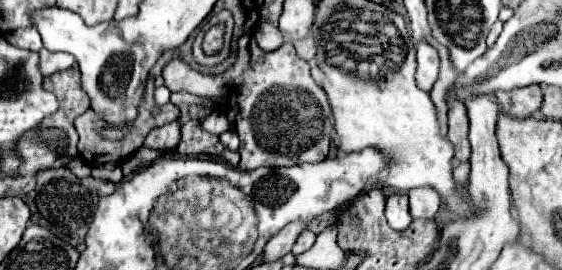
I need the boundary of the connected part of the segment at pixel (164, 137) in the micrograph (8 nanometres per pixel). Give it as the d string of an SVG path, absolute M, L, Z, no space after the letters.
M179 120L165 124L161 128L155 128L143 142L145 148L153 148L153 150L175 150L179 146L181 140L181 124Z

